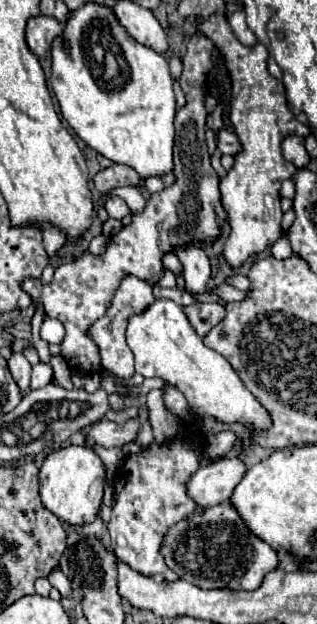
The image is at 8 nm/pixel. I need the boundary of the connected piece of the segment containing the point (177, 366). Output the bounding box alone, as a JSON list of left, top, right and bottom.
[127,300,271,430]

